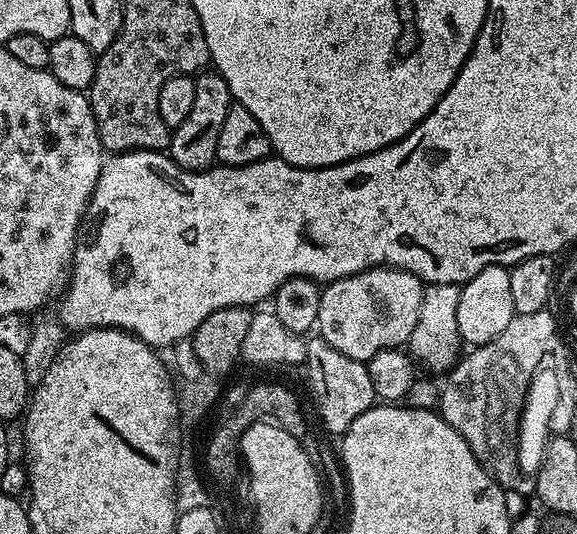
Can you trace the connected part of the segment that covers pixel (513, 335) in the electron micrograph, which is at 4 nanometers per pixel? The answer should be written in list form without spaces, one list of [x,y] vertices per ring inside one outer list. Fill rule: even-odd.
[[[553,311],[520,314],[508,322],[500,338],[471,347],[449,369],[450,381],[441,385],[442,397],[438,403],[440,415],[468,442],[472,454],[484,466],[491,478],[507,493],[530,496],[535,481],[521,472],[517,462],[518,420],[528,394],[530,369],[538,361],[539,353],[555,345],[554,332],[560,328]]]

